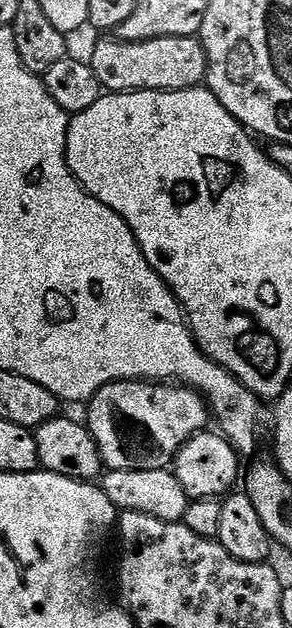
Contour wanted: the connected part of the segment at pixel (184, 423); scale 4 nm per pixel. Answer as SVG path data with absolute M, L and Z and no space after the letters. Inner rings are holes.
M115 381L102 387L87 402L86 424L96 440L104 469L118 471L154 471L167 469L175 461L182 443L195 433L201 432L210 421L208 402L201 399L193 390L175 383L153 383L150 381Z

